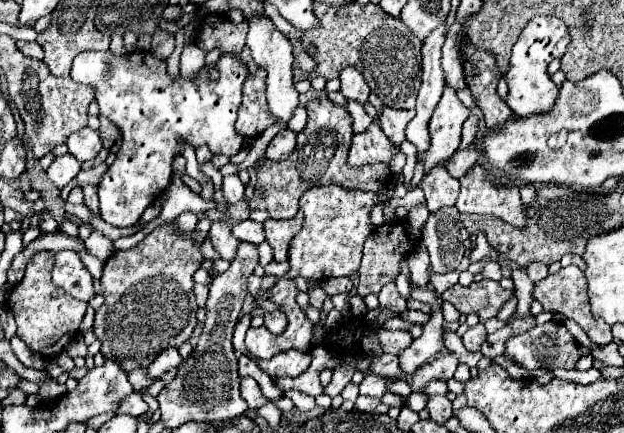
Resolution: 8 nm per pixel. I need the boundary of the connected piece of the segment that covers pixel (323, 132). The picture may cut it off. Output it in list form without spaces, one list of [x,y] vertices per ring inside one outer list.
[[[326,97],[314,99],[306,107],[308,111],[308,123],[298,133],[298,143],[292,155],[286,161],[274,162],[269,166],[269,160],[262,163],[262,169],[258,171],[258,185],[254,191],[254,199],[250,199],[252,209],[266,209],[272,219],[292,219],[298,211],[300,197],[310,187],[320,185],[340,185],[344,189],[366,189],[366,191],[378,191],[384,185],[392,183],[392,175],[384,175],[380,167],[348,167],[346,155],[352,141],[352,117],[332,103]]]

